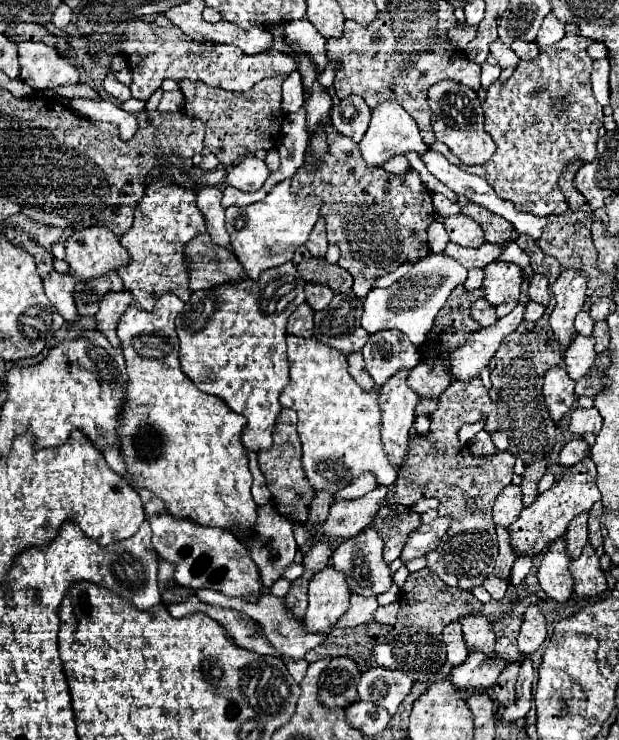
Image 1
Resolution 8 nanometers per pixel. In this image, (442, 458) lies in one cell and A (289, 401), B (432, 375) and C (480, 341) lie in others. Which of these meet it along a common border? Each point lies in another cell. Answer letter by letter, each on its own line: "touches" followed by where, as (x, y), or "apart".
A: touches (395, 481)
B: touches (445, 389)
C: touches (466, 382)

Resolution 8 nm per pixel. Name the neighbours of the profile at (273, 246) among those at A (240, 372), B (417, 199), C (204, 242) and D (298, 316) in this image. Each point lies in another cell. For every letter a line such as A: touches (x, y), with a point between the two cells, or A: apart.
A: touches (267, 269)
B: touches (308, 194)
C: touches (240, 263)
D: apart

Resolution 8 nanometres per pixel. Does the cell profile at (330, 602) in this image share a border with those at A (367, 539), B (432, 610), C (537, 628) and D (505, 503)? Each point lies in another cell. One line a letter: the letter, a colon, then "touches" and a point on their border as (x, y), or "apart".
A: touches (344, 577)
B: apart
C: apart
D: apart

